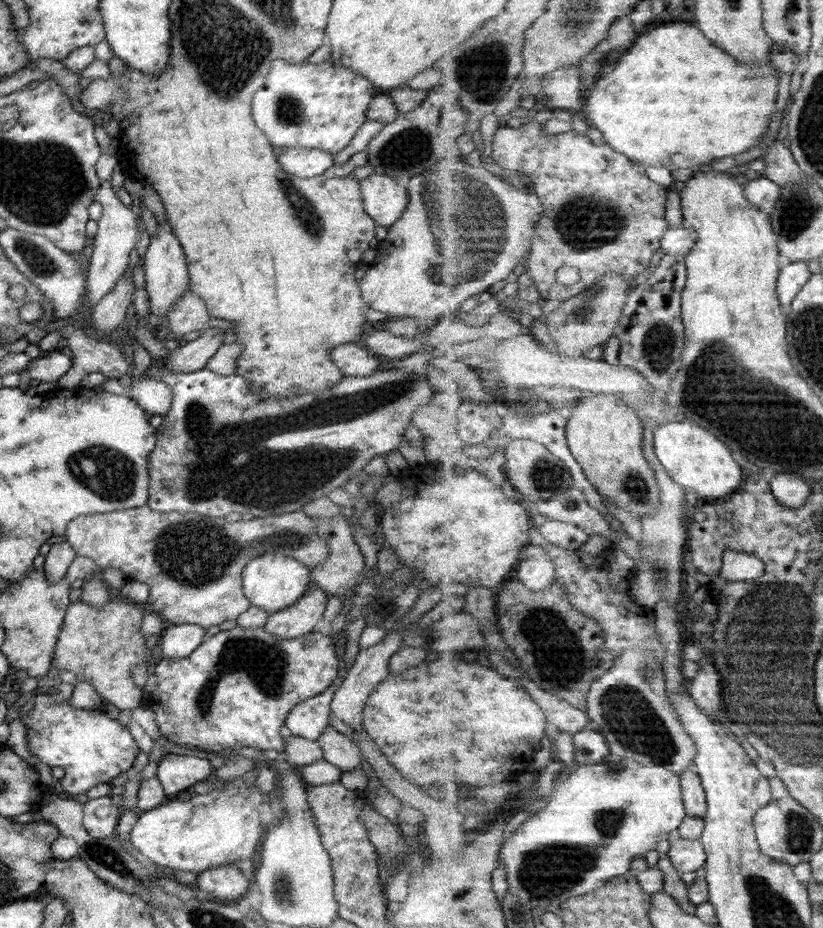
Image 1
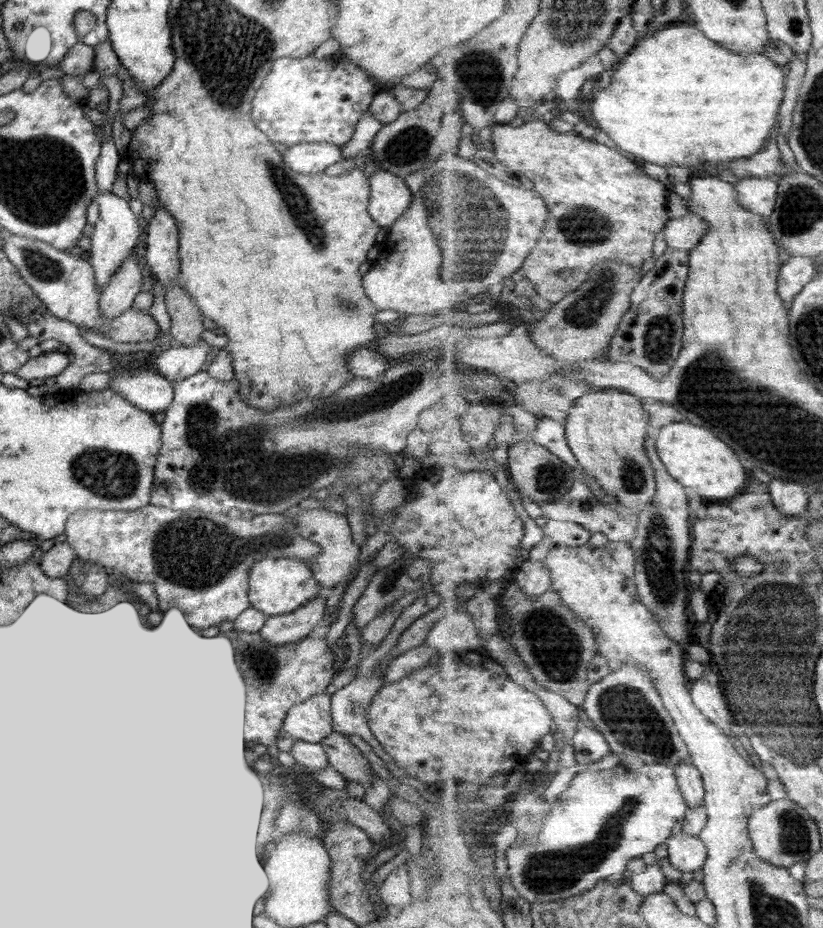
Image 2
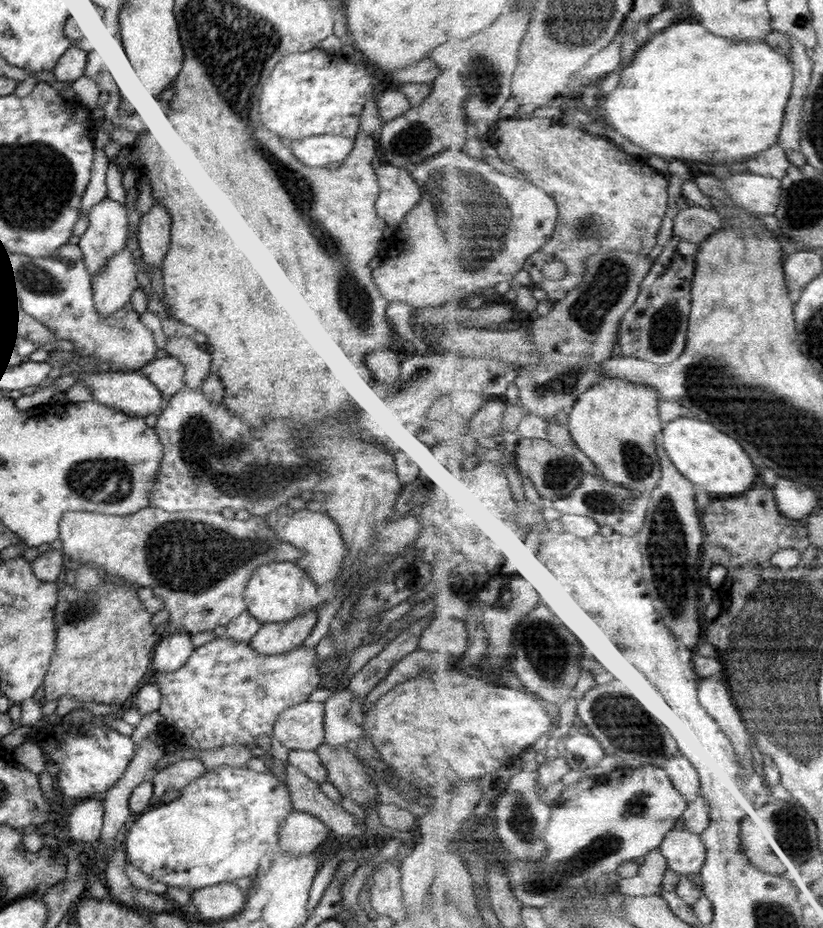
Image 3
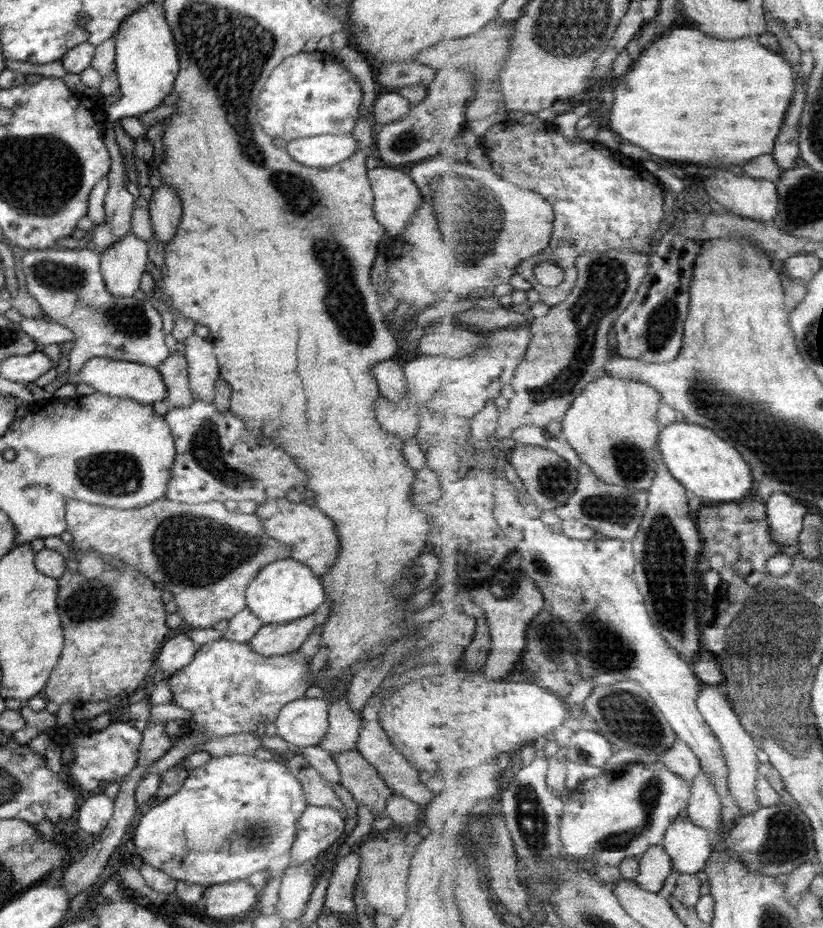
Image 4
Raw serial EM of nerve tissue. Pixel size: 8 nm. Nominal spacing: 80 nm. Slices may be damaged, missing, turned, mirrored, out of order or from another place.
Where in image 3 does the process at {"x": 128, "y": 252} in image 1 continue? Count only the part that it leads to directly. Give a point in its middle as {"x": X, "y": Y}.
{"x": 106, "y": 234}

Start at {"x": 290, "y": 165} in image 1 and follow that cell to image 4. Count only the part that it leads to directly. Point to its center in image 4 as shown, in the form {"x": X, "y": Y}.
{"x": 323, "y": 151}

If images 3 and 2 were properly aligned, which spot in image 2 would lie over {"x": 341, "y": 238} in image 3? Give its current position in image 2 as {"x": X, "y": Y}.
{"x": 335, "y": 243}

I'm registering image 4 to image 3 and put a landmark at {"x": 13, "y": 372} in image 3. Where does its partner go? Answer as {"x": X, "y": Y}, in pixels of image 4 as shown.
{"x": 24, "y": 363}

